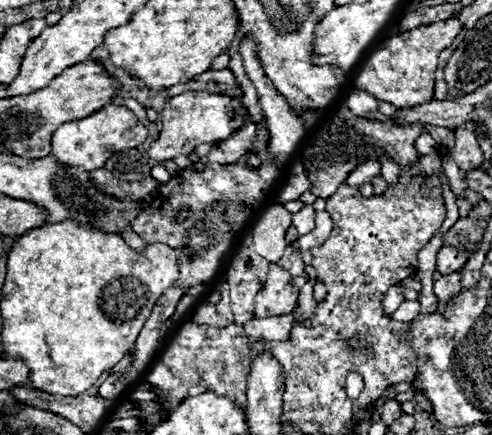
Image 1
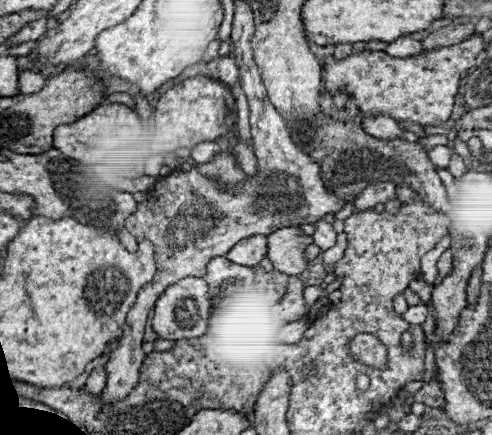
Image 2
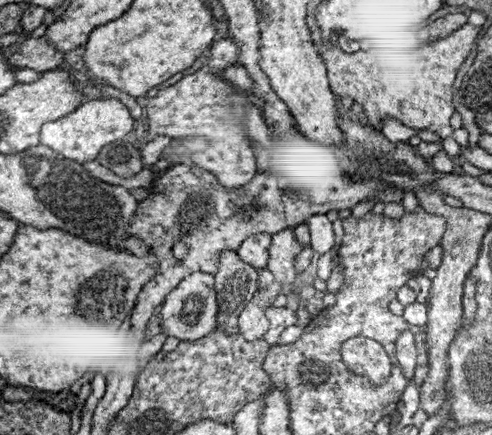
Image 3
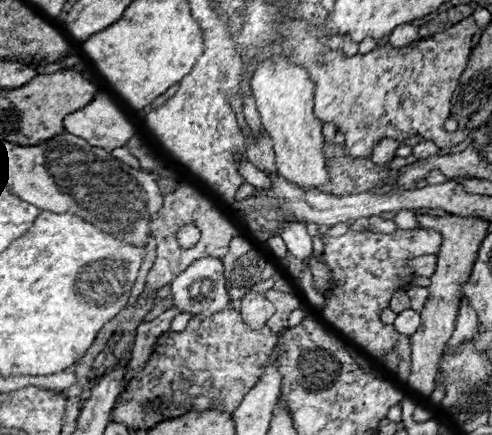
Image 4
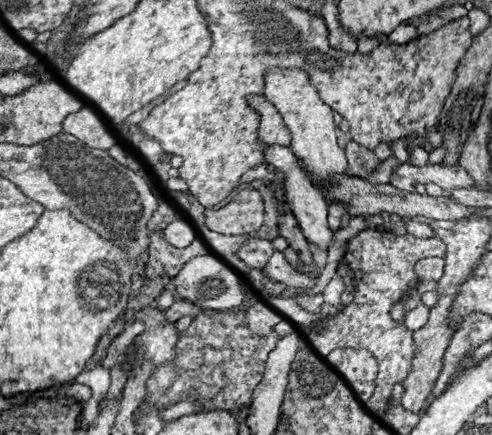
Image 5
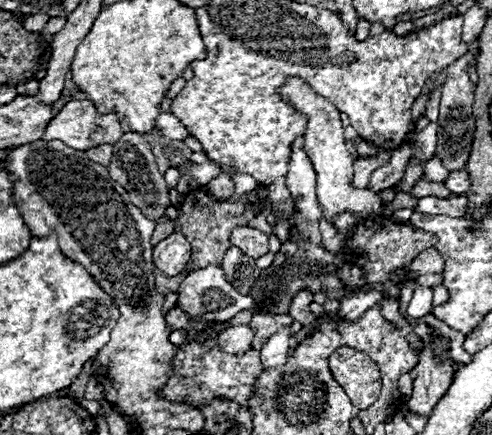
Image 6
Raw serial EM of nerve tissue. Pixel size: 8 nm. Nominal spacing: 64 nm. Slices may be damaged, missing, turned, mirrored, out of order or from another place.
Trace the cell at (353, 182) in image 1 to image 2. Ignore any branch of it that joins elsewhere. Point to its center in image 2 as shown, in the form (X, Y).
(377, 193)

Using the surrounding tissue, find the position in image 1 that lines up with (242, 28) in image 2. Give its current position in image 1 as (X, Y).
(254, 43)

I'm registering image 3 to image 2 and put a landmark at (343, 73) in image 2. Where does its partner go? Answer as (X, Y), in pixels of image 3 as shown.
(350, 69)

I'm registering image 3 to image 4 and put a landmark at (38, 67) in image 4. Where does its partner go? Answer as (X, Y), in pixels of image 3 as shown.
(21, 78)

